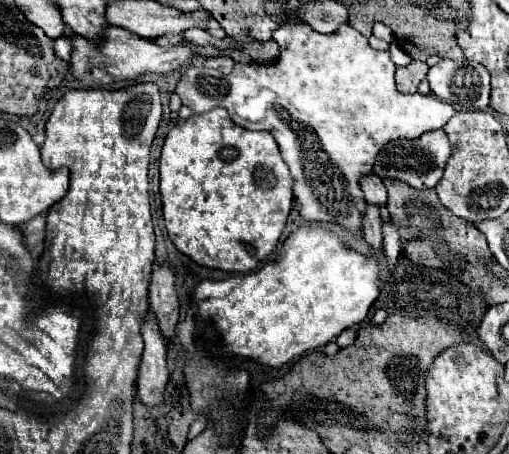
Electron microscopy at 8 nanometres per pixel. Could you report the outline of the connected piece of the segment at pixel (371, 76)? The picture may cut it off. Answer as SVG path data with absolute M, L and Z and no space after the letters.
M299 23L299 25L281 25L277 31L274 31L272 38L277 41L280 47L279 59L277 59L275 63L269 63L269 65L265 65L265 63L247 63L247 65L237 63L235 69L233 69L233 73L229 73L229 75L225 75L225 73L221 73L221 71L217 71L217 69L207 69L207 67L203 67L203 65L191 65L191 67L187 67L185 75L181 77L175 93L181 97L183 105L187 105L189 109L193 109L195 113L205 113L205 111L211 111L213 107L225 107L225 109L229 111L231 119L233 119L237 125L241 125L241 127L245 127L245 129L251 129L251 131L253 131L253 129L267 129L267 131L275 137L279 149L281 149L281 155L283 155L283 159L287 161L287 165L289 165L289 169L291 169L293 195L295 195L295 201L299 203L299 213L301 213L301 217L307 219L307 221L339 223L339 225L343 225L345 229L349 229L353 235L355 235L355 233L361 233L361 231L363 231L363 215L365 215L367 203L365 203L365 199L363 199L363 191L361 191L359 179L373 173L373 163L375 163L379 151L383 149L383 145L387 145L389 141L403 139L403 137L407 137L407 139L417 139L419 135L423 135L423 133L427 133L427 131L441 129L441 127L453 117L455 109L453 109L451 105L435 99L433 95L427 95L427 97L425 97L425 95L419 95L419 93L413 93L413 95L399 93L399 91L395 89L395 79L393 79L393 75L395 75L395 65L393 65L389 53L387 53L387 51L375 51L375 49L367 43L367 37L363 37L363 35L361 35L359 31L355 31L351 25L343 25L343 27L339 29L339 33L333 33L333 35L321 35L321 33L313 31L309 25L303 25L303 23Z

